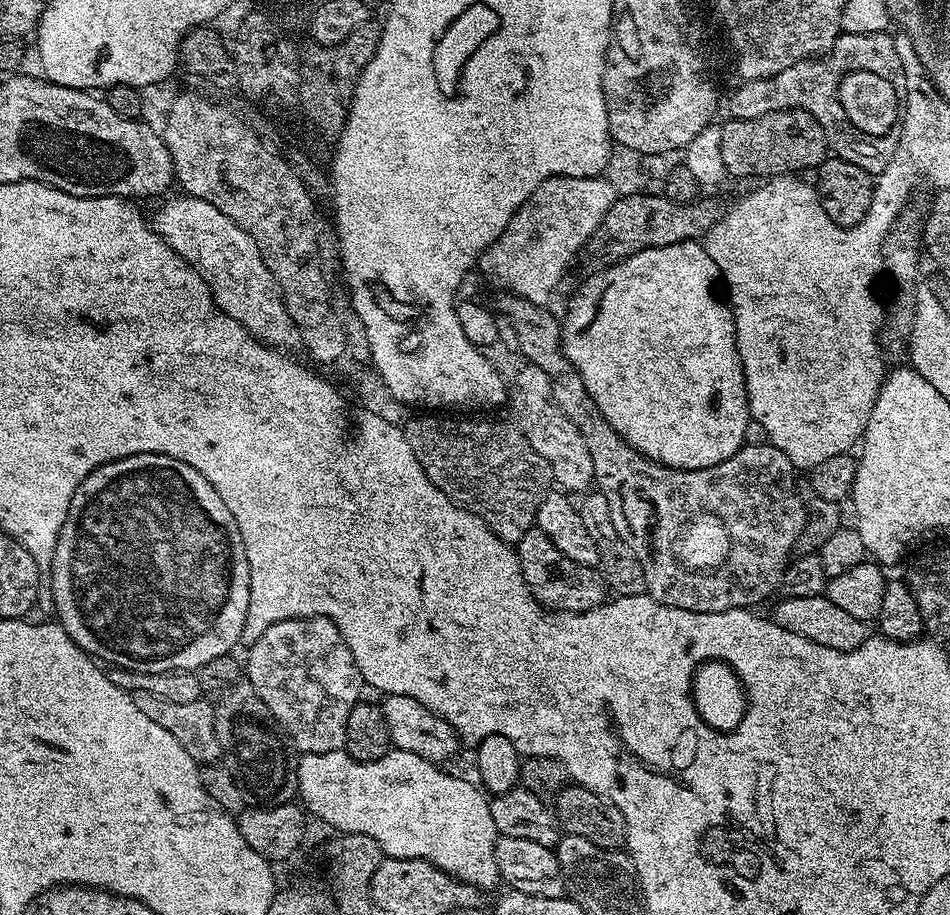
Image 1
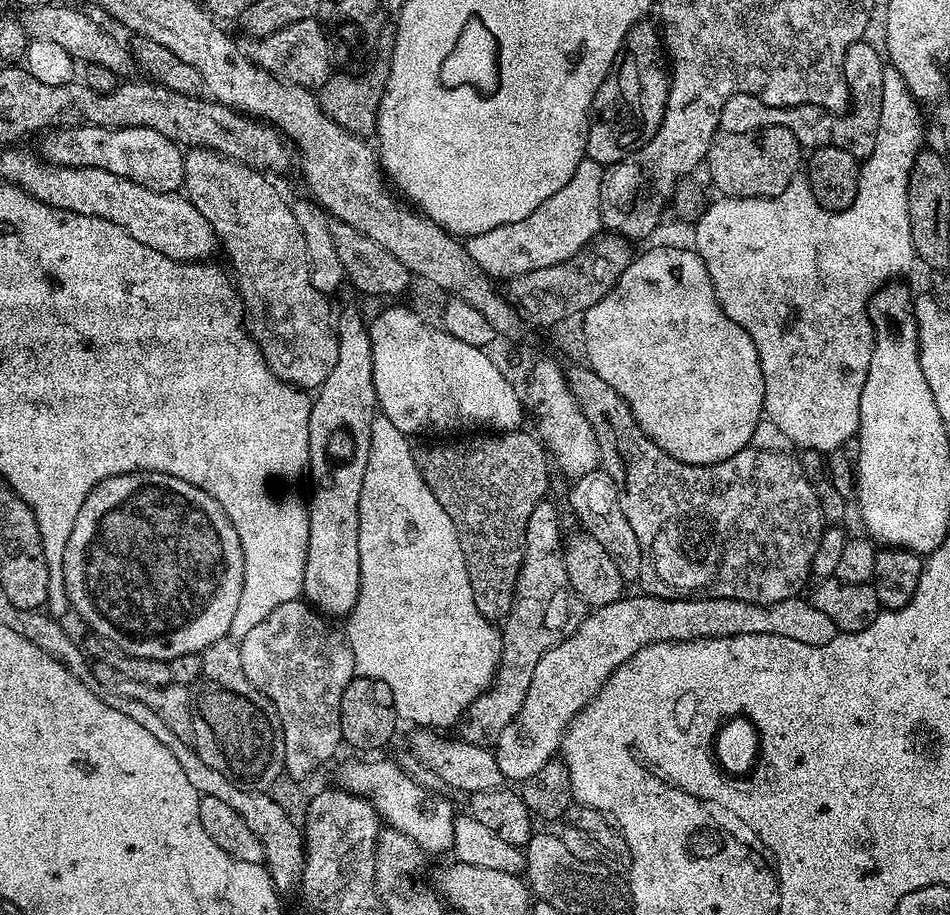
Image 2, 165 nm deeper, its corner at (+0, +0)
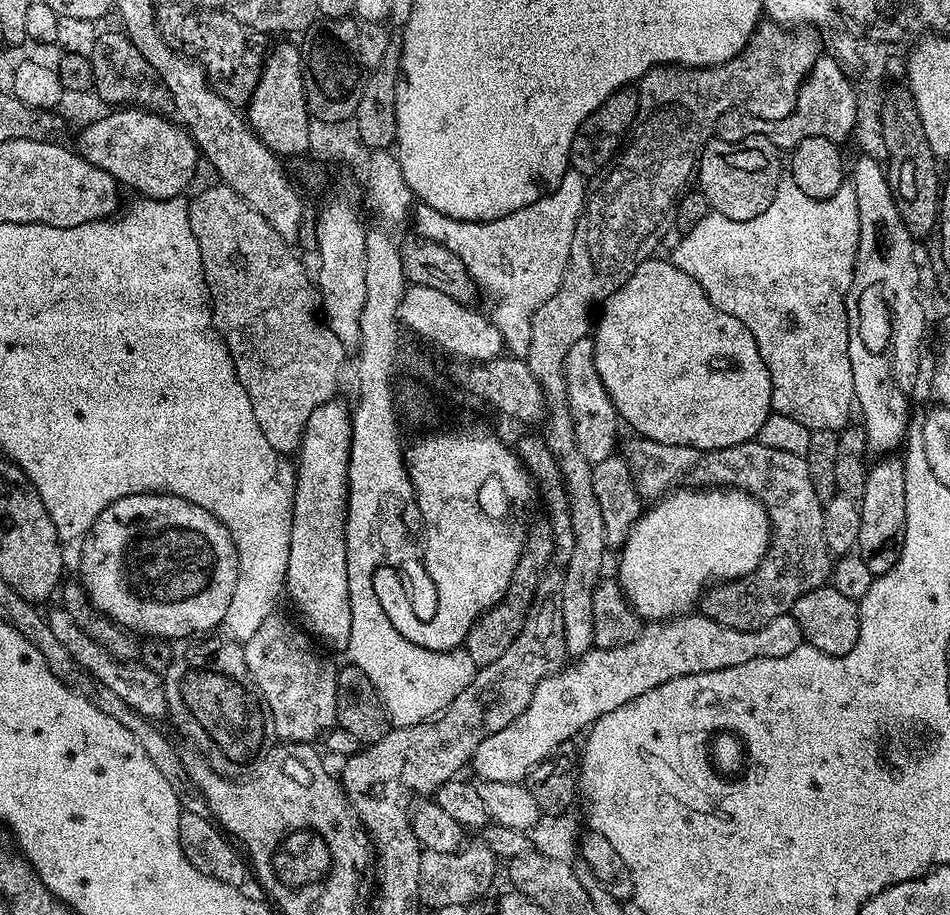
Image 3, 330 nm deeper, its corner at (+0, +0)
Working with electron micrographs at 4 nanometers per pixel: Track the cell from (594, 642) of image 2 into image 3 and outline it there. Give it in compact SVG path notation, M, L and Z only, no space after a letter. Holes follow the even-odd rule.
M685 614L649 623L641 627L638 635L630 642L613 648L593 646L589 652L575 657L574 662L561 668L560 671L542 678L542 682L538 682L538 690L534 690L534 698L530 698L530 706L526 706L526 710L518 714L518 718L514 718L510 726L498 730L498 734L490 734L490 738L486 738L486 742L482 742L478 750L474 750L470 761L471 771L476 771L480 780L490 782L518 784L527 781L529 774L541 762L561 751L560 743L563 740L576 735L579 737L581 733L592 727L595 720L602 718L602 714L610 714L610 710L618 710L618 706L626 706L626 702L634 702L634 698L642 698L646 690L654 690L662 686L662 682L686 674L706 674L714 670L726 670L730 666L742 666L742 662L754 662L754 658L782 658L790 654L790 650L798 650L798 646L802 643L804 643L804 635L791 614L774 618L758 630L727 628L703 614Z

